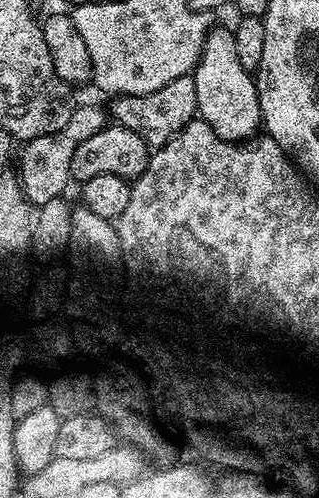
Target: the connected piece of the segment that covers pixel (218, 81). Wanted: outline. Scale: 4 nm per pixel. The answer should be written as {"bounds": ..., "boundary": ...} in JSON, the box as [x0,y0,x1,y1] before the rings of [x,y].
{"bounds":[192,26,263,141],"boundary":[[[211,26],[202,43],[202,56],[192,72],[196,85],[198,115],[217,135],[231,141],[246,141],[259,134],[263,126],[260,97],[255,76],[244,69],[240,53],[236,53],[236,41],[229,26]]]}

